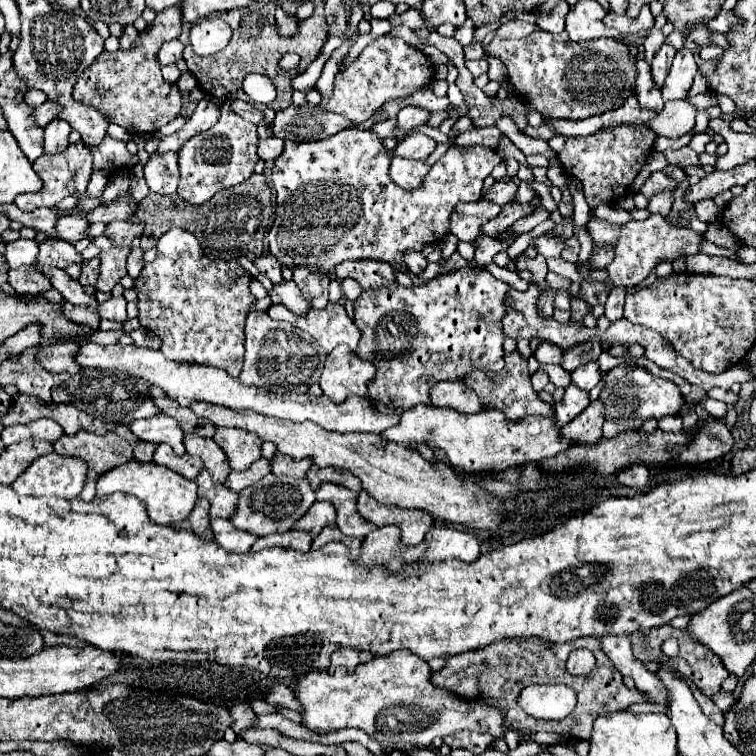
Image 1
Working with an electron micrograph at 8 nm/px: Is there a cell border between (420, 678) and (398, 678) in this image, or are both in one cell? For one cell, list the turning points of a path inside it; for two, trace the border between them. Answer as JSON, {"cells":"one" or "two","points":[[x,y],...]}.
{"cells":"one","points":[[409,680]]}

